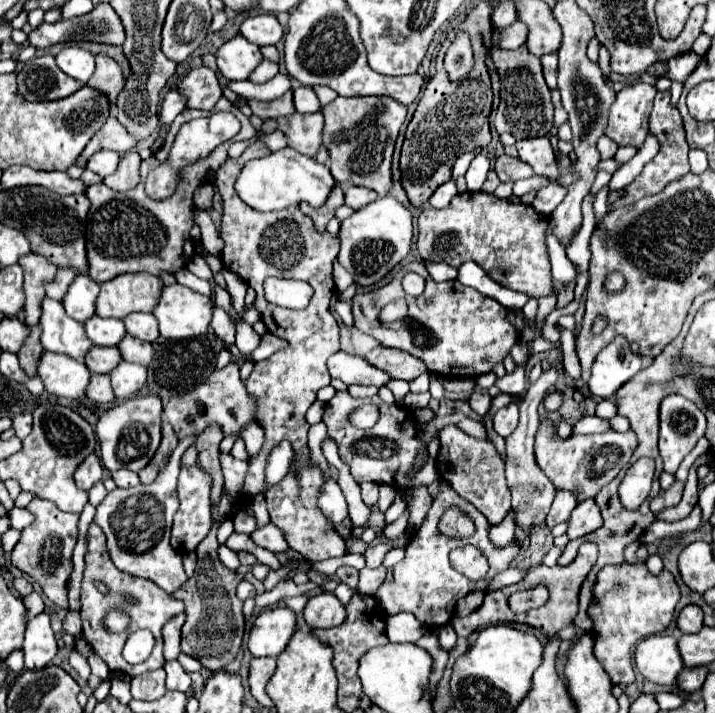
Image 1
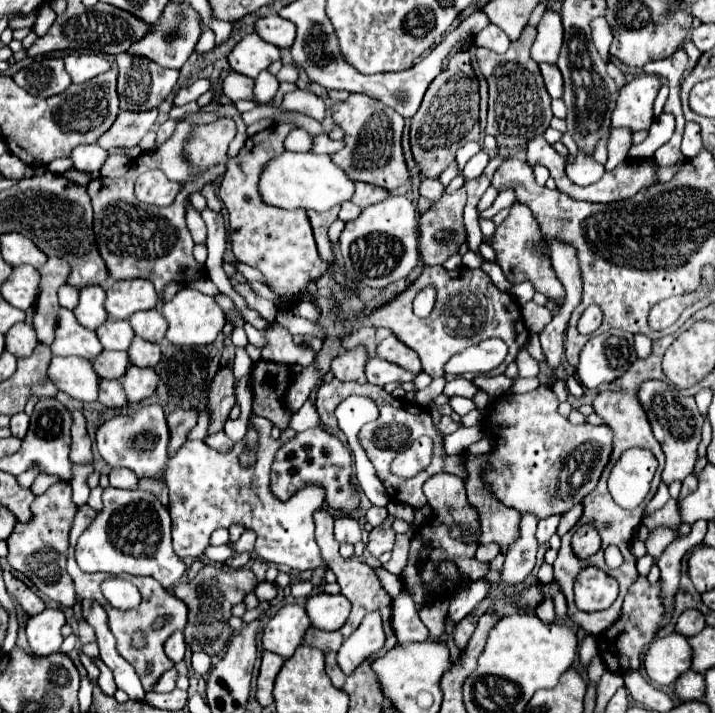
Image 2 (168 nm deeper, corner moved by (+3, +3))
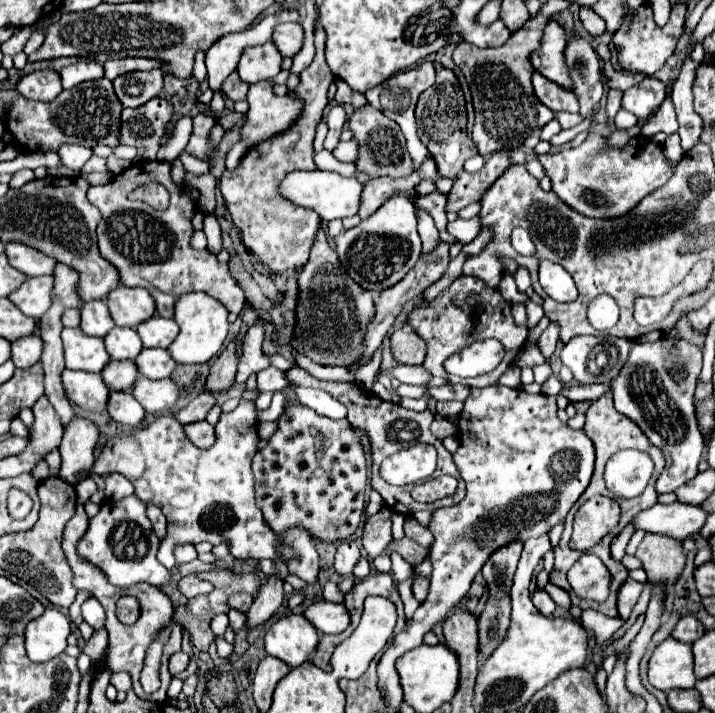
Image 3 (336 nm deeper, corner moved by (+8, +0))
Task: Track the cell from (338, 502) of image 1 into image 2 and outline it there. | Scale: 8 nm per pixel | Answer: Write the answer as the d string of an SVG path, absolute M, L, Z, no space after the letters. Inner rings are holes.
M337 517L335 519L335 539L339 543L359 543L363 539L361 527L353 517Z

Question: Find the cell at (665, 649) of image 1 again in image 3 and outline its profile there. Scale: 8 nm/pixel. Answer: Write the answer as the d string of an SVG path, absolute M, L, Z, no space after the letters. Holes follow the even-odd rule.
M666 638L650 656L648 680L654 688L668 692L672 688L694 688L692 648L674 638Z

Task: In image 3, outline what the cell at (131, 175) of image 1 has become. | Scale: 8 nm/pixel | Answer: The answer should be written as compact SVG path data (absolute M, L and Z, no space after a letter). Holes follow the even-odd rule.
M92 156L86 164L84 164L84 168L82 168L84 172L110 172L108 170L108 166L106 166L106 158L98 158L98 156Z

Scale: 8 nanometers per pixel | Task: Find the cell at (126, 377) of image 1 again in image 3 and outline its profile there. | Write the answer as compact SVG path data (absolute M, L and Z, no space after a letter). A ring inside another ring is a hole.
M138 376L136 384L132 384L132 388L130 388L130 394L136 396L136 400L142 404L142 408L148 414L156 414L164 408L174 406L174 402L178 398L176 384L170 378L150 380L150 378Z

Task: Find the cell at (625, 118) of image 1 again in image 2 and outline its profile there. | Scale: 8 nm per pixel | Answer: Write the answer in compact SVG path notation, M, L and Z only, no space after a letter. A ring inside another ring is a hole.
M641 75L619 91L617 107L611 117L613 127L629 127L633 131L649 129L653 123L653 101L661 89L657 75Z

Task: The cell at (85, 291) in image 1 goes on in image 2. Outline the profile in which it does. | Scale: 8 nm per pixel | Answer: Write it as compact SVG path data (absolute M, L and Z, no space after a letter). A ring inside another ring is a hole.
M97 285L85 287L79 291L79 305L73 311L77 321L87 329L97 329L109 319L105 311L105 291Z

